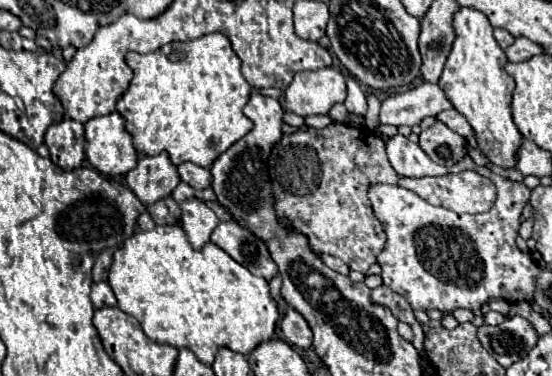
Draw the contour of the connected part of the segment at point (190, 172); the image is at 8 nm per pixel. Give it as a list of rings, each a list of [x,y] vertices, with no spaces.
[[[186,161],[178,165],[178,173],[180,173],[180,179],[194,189],[206,189],[212,185],[212,173],[208,167],[200,167],[196,163]]]

